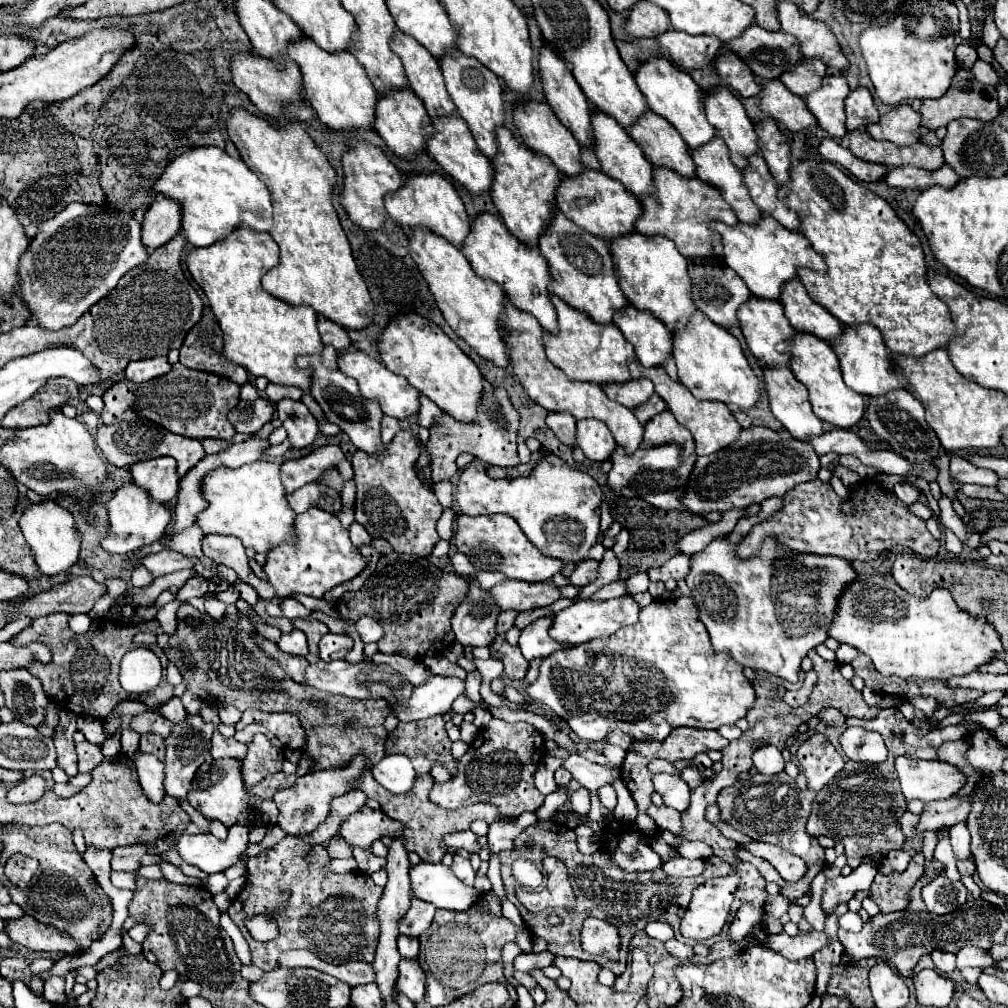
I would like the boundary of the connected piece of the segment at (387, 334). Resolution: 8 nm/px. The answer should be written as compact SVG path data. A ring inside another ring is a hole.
M417 314L397 316L379 338L379 352L389 370L405 376L443 412L465 424L477 420L477 408L483 396L483 374L437 324Z

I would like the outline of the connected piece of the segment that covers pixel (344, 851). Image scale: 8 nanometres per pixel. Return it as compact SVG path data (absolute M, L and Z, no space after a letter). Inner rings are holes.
M333 836L331 840L329 840L329 846L327 846L327 850L329 850L329 858L353 858L353 848L349 848L349 844L343 840L343 838L339 838L339 836Z

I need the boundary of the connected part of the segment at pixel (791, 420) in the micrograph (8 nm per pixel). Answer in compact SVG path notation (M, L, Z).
M763 366L763 372L765 372L765 390L769 394L771 412L775 414L775 418L785 426L785 430L793 438L797 438L801 442L811 442L813 436L819 436L821 432L825 432L823 430L823 422L811 410L805 386L793 376L793 372L787 366L777 366L777 368Z

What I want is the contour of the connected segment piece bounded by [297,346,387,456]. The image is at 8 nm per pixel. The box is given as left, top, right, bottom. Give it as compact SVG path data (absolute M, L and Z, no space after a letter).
M325 346L325 350L321 354L315 356L307 356L307 358L297 358L297 364L301 368L313 366L313 388L311 394L317 400L317 404L323 408L325 416L329 422L337 424L351 440L351 444L355 444L359 450L365 450L367 454L383 454L387 450L387 444L381 440L381 420L383 420L383 410L379 406L379 402L367 400L361 396L361 392L357 390L357 382L353 382L353 378L341 374L339 366L337 366L337 352L333 346Z

